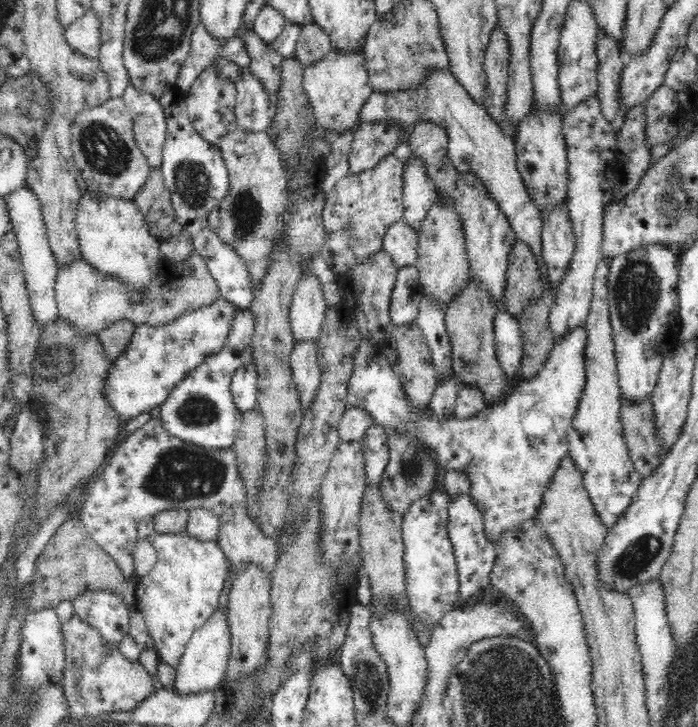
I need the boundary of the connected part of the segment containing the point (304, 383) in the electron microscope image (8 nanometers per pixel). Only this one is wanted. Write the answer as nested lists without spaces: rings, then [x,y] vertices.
[[[295,341],[290,367],[300,396],[299,404],[305,411],[314,402],[322,382],[317,344],[314,341]]]

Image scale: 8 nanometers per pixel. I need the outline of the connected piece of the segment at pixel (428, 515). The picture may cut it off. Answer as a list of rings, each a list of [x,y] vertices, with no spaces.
[[[442,489],[411,502],[403,514],[402,540],[406,595],[410,601],[413,618],[426,626],[436,625],[440,618],[454,609],[458,603],[459,580],[455,552],[447,533],[450,497]]]

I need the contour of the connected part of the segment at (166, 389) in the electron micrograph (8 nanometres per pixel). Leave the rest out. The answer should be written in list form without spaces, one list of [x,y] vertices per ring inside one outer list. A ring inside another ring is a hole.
[[[221,296],[218,302],[190,310],[175,322],[158,327],[137,325],[126,350],[111,362],[107,374],[106,403],[114,409],[117,419],[128,422],[164,404],[184,377],[206,362],[206,356],[216,354],[226,346],[232,318],[238,309]]]

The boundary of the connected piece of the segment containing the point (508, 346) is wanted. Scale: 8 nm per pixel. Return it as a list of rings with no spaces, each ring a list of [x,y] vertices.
[[[500,308],[494,318],[494,333],[496,341],[496,357],[500,367],[512,379],[514,374],[522,370],[524,345],[522,345],[522,331],[520,324],[513,315]]]

